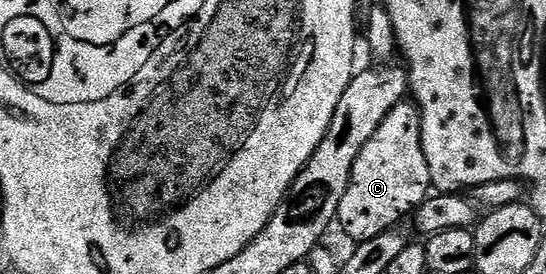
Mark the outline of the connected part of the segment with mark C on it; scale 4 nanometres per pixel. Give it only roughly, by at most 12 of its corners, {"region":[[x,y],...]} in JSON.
{"region":[[403,102],[352,166],[337,223],[391,231],[431,192],[422,115]]}

